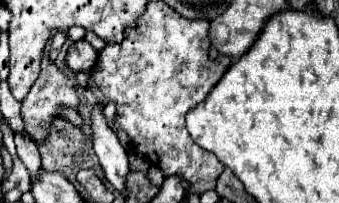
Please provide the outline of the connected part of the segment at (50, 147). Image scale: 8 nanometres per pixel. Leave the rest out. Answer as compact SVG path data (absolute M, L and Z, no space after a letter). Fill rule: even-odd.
M55 118L51 124L49 140L43 140L39 144L43 168L47 172L61 172L71 182L75 182L75 174L81 168L91 168L103 180L99 160L93 148L89 146L91 138L87 138L79 128L75 128L71 122L63 118ZM61 130L71 130L71 132L61 132Z

